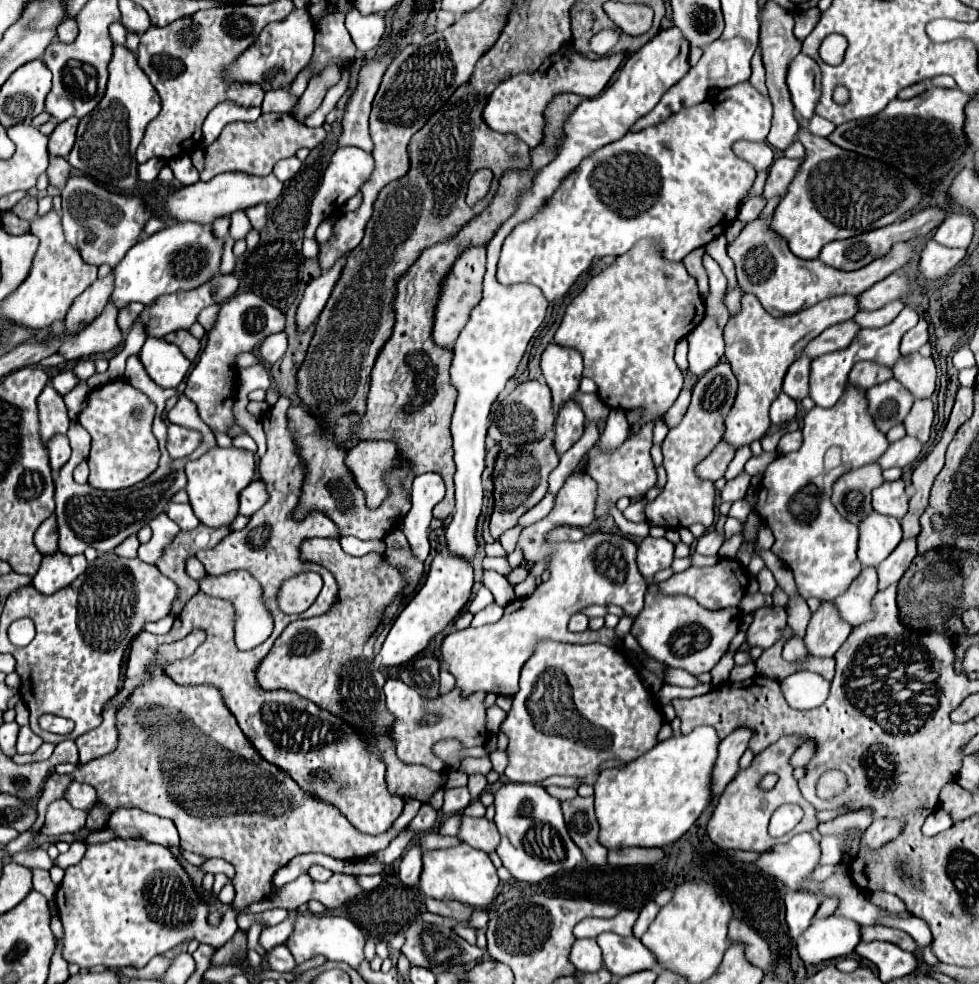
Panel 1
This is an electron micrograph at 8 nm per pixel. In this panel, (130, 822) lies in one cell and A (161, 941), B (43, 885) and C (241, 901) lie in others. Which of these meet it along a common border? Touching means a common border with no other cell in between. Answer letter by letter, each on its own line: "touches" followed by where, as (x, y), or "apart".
A: touches (145, 841)
B: apart
C: touches (154, 814)

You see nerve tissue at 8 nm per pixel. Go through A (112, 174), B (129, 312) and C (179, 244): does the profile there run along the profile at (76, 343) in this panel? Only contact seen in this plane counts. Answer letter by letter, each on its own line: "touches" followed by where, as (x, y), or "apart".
A: apart
B: touches (117, 323)
C: touches (114, 305)

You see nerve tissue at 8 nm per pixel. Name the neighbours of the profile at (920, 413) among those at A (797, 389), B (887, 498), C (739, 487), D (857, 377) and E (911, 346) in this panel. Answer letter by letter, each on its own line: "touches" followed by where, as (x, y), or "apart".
A: apart
B: apart
C: apart
D: apart
E: apart

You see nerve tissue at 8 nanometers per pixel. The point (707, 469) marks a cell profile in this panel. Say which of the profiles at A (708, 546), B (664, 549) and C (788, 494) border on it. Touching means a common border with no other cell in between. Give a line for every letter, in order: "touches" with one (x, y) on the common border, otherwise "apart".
A: apart
B: apart
C: apart

